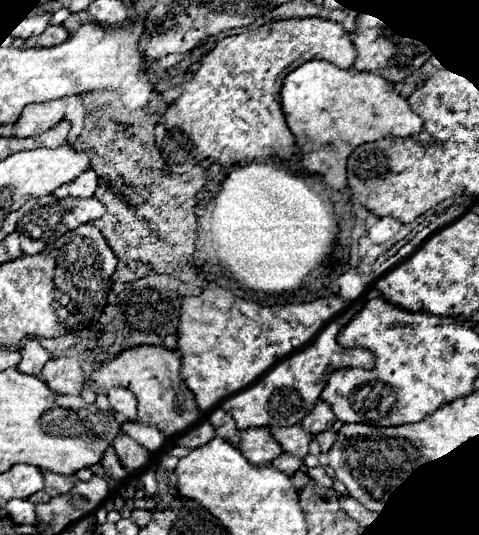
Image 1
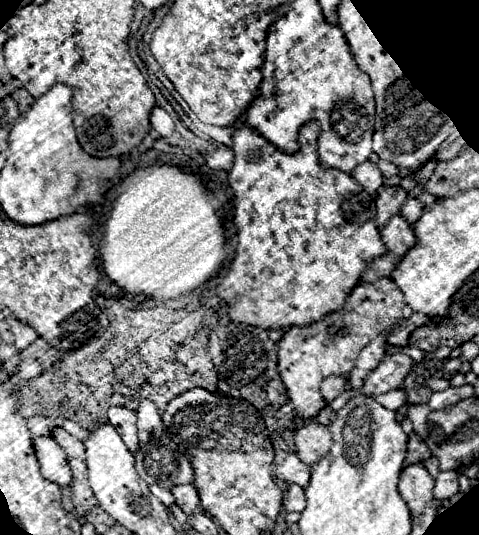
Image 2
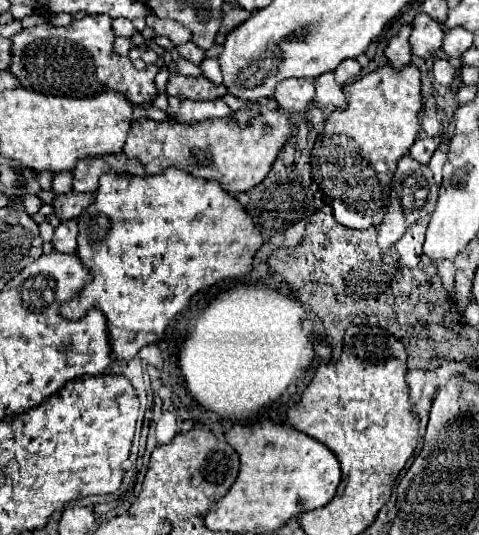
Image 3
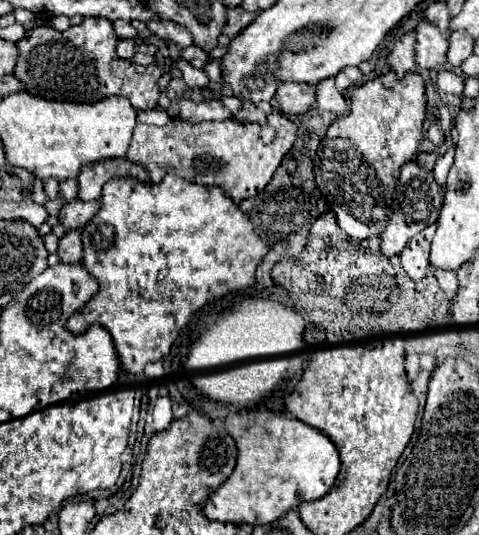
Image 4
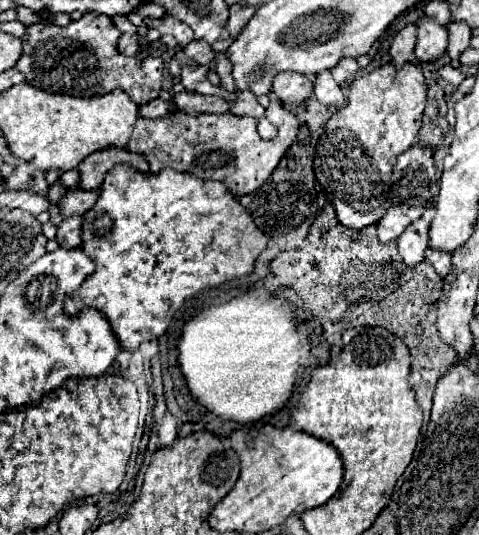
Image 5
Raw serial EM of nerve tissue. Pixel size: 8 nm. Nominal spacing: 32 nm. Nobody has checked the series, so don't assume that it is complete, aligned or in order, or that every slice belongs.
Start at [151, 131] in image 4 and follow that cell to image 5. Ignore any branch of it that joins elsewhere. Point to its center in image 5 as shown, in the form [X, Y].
[227, 148]

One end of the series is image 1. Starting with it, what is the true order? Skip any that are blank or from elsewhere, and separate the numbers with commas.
1, 2, 3, 4, 5

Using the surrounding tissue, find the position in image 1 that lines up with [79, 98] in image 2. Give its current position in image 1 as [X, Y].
[406, 144]

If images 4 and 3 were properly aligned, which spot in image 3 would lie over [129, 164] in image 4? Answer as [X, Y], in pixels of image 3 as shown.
[127, 157]

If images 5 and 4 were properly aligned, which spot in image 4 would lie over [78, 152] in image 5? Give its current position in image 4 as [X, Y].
[80, 160]

